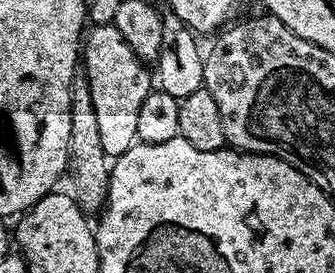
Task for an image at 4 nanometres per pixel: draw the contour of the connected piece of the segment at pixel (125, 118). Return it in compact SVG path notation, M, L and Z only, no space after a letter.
M113 25L92 26L87 31L82 46L82 65L88 73L101 146L109 159L118 159L138 141L138 112L142 112L142 100L154 89L153 75L148 75L149 67L141 62L130 44L122 40L122 32Z

